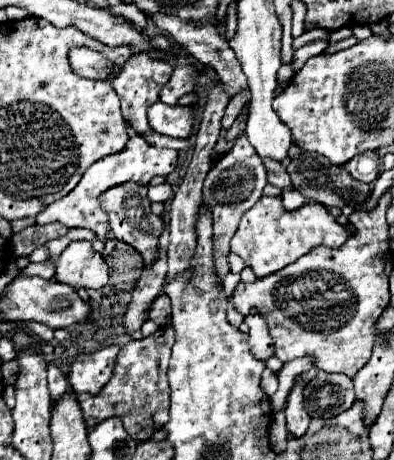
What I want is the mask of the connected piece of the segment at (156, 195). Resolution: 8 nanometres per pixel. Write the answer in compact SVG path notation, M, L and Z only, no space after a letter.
M166 183L166 185L156 185L156 187L148 187L148 199L150 201L168 201L172 195L172 187Z

